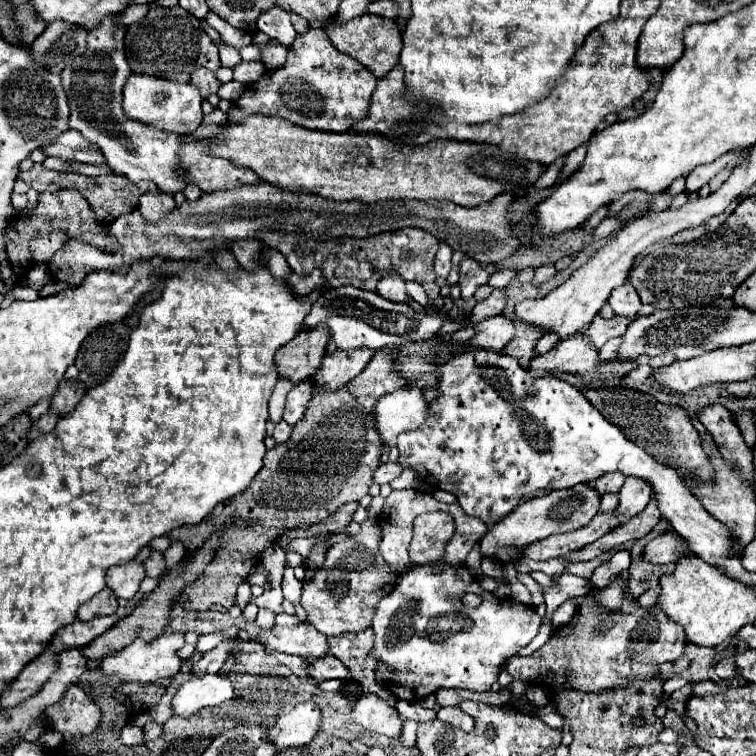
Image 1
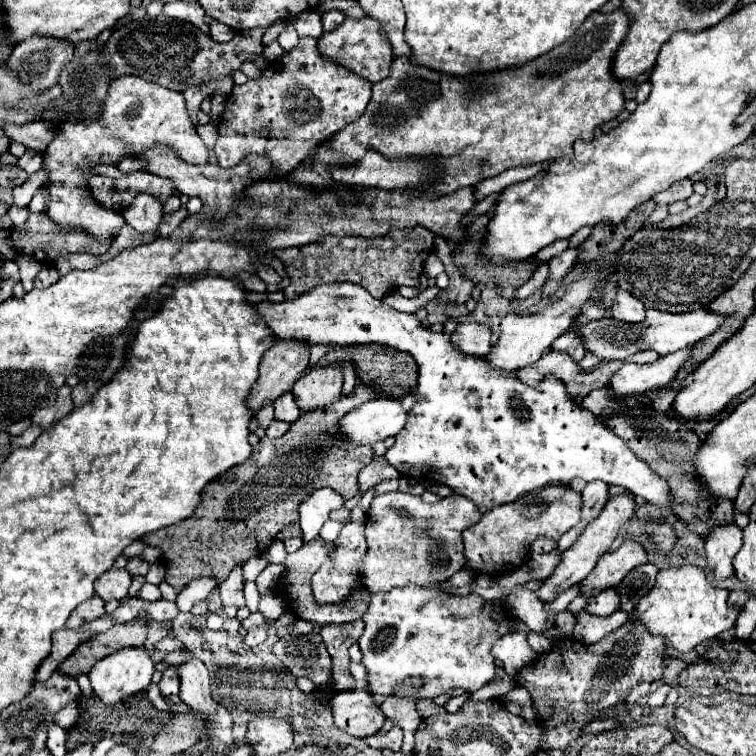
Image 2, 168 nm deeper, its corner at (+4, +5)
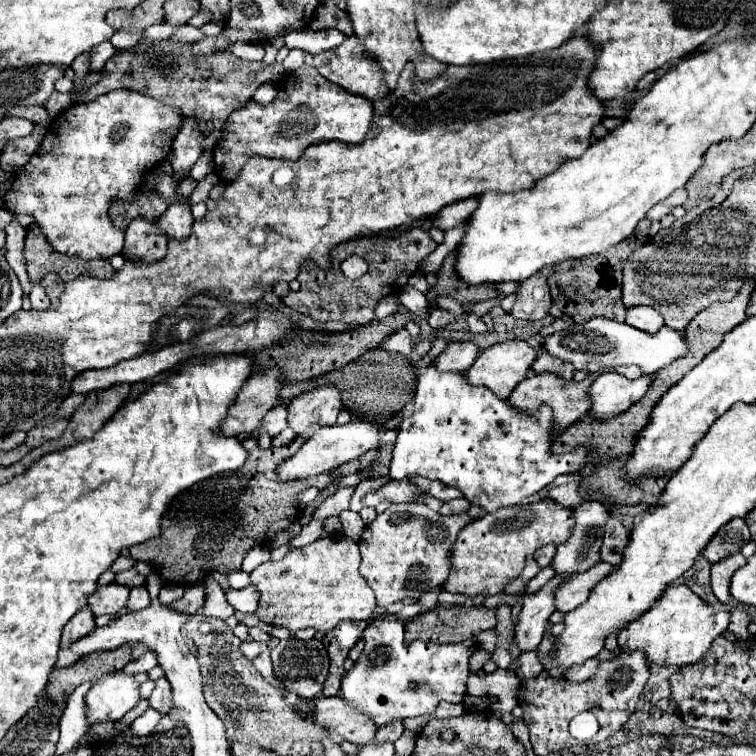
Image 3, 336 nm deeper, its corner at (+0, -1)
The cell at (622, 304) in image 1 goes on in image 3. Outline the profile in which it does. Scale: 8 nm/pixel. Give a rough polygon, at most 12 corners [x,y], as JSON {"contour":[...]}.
{"contour":[[647,305],[629,307],[625,323],[655,333],[661,315]]}

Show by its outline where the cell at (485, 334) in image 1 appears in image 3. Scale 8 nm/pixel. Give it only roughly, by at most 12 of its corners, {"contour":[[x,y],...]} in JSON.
{"contour":[[451,341],[437,355],[439,371],[467,371],[479,347]]}

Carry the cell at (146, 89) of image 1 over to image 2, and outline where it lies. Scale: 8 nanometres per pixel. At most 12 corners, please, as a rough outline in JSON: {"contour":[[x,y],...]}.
{"contour":[[111,81],[99,119],[61,121],[43,153],[45,213],[115,239],[91,173],[151,147],[207,163],[183,93]]}

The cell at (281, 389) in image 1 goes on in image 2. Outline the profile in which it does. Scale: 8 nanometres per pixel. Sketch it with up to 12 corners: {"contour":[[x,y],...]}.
{"contour":[[267,403],[255,415],[261,429],[273,421],[273,405]]}

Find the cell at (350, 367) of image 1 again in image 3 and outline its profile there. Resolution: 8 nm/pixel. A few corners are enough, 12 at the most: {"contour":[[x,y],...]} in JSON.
{"contour":[[335,385],[301,393],[287,405],[289,427],[333,425],[341,407]]}

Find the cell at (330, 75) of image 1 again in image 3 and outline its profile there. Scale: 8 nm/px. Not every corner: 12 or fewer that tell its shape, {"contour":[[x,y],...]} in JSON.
{"contour":[[315,67],[269,105],[235,109],[213,149],[219,179],[249,155],[297,161],[331,139],[361,143],[373,103]]}

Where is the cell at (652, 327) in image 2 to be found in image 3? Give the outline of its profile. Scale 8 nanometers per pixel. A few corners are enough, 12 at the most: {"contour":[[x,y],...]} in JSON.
{"contour":[[603,317],[545,337],[549,355],[579,371],[687,355],[685,333],[645,333]]}

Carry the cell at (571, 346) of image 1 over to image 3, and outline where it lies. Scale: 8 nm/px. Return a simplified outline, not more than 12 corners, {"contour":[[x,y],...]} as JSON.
{"contour":[[555,373],[523,379],[509,403],[553,409],[561,433],[589,413],[593,375],[579,387]]}

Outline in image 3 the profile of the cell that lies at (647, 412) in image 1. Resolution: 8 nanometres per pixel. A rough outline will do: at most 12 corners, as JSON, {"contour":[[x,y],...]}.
{"contour":[[731,519],[703,549],[711,563],[739,553],[751,539],[743,519]]}

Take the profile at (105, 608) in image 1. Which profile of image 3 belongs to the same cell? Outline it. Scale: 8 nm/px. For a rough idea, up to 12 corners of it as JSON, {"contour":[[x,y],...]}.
{"contour":[[83,607],[63,629],[61,647],[95,631],[95,615]]}

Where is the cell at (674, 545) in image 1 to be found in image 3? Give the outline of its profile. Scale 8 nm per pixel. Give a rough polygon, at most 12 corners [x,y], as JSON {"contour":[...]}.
{"contour":[[601,561],[573,575],[557,589],[557,611],[567,613],[587,601],[601,579],[615,569]]}

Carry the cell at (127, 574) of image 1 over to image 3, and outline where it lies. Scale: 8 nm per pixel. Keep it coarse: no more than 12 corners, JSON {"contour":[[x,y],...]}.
{"contour":[[119,583],[99,587],[89,597],[95,615],[125,611],[129,587]]}

